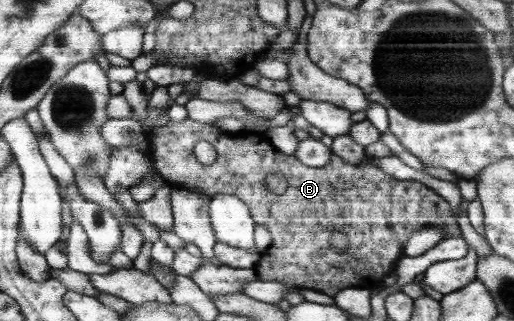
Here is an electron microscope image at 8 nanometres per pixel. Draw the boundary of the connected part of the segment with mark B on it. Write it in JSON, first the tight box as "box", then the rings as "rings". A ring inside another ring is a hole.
{"box":[148,118,461,298],"rings":[[[191,118],[181,123],[167,120],[165,127],[149,131],[148,137],[149,158],[169,187],[197,191],[209,199],[219,193],[235,195],[249,206],[253,222],[269,230],[271,245],[261,252],[261,259],[256,266],[261,281],[278,281],[283,285],[315,289],[333,298],[340,291],[351,287],[373,291],[381,287],[383,277],[393,271],[393,265],[399,261],[399,257],[405,257],[404,245],[414,231],[433,227],[441,230],[444,238],[461,236],[456,216],[441,195],[420,181],[395,179],[394,175],[371,164],[356,166],[333,155],[323,167],[308,166],[293,154],[277,151],[265,135],[229,134],[219,130],[215,123],[203,123]],[[198,141],[207,141],[215,147],[217,157],[213,164],[204,165],[195,158],[193,147]],[[269,173],[281,173],[286,177],[288,187],[281,195],[267,190],[264,179]],[[334,231],[345,231],[349,247],[347,253],[335,253],[331,249]]]}

